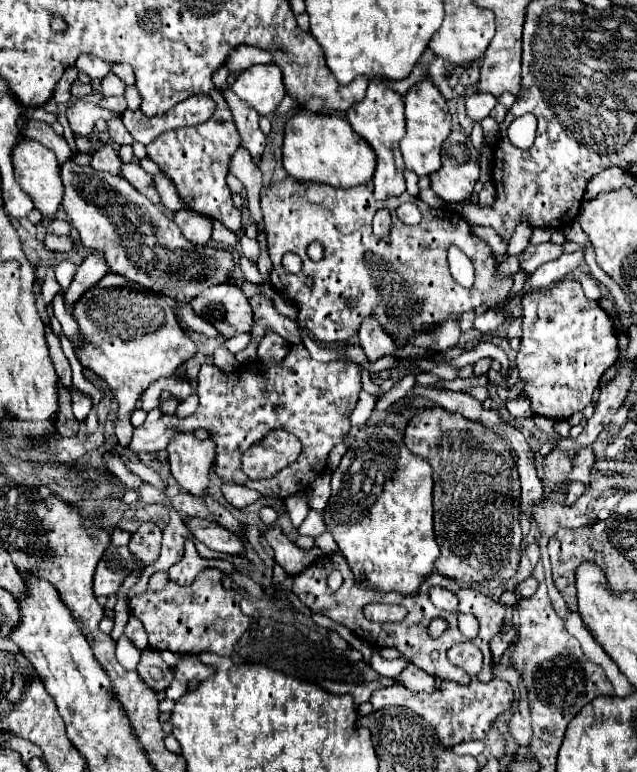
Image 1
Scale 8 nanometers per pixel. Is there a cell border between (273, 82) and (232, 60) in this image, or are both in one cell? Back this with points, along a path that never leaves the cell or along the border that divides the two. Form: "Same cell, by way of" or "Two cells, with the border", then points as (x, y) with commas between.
Two cells, with the border (238, 74), (238, 72), (244, 71), (245, 69), (248, 69), (249, 67), (252, 67), (256, 64), (270, 65), (273, 63)

